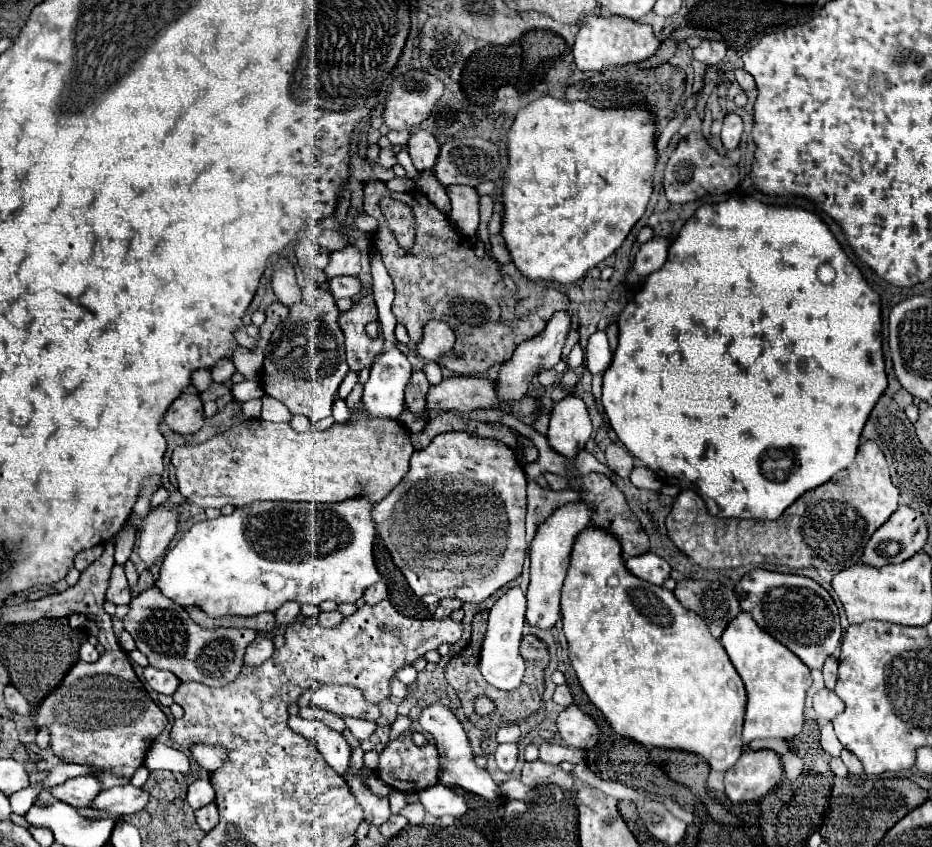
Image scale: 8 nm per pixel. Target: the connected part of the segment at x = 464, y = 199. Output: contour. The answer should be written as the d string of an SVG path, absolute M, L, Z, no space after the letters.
M450 185L446 187L446 193L452 201L450 221L456 227L458 233L466 237L474 237L478 229L478 191L470 185Z

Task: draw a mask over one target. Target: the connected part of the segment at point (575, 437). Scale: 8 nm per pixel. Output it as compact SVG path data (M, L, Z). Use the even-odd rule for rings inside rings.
M568 395L554 405L546 439L558 455L570 461L576 459L590 435L592 423L588 417L588 409L580 397Z

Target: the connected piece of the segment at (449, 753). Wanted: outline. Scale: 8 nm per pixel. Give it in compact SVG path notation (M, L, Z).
M434 701L432 705L422 705L422 713L420 713L420 725L424 731L428 731L434 737L434 743L438 747L440 753L440 783L444 785L458 785L474 795L480 795L484 799L494 799L500 795L498 785L494 783L494 779L490 777L490 773L486 769L476 767L474 763L474 753L472 753L472 745L466 737L466 731L462 727L462 723L456 719L456 715L446 709L446 705L442 701Z

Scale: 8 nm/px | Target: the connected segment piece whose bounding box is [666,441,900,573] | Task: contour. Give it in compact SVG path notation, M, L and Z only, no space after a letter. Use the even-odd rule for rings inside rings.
M866 441L860 445L850 469L840 471L830 483L798 497L776 521L714 517L706 511L702 497L688 489L674 499L672 511L666 517L666 529L670 541L706 569L772 563L838 573L862 559L870 535L898 509L898 501L900 491L890 481L884 453L874 441Z

